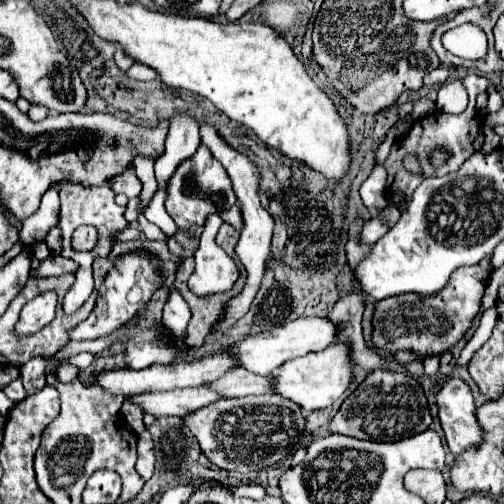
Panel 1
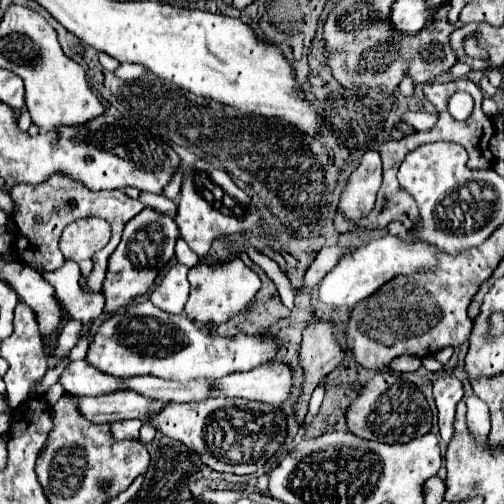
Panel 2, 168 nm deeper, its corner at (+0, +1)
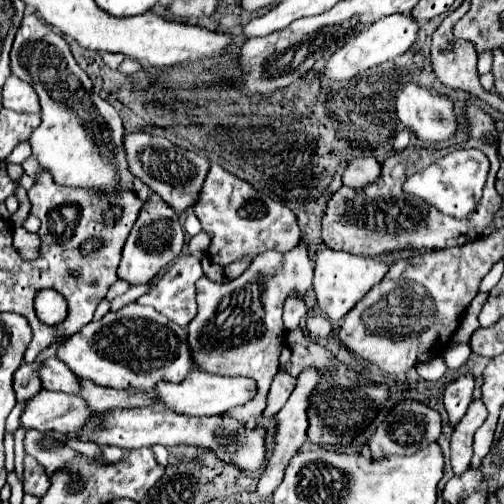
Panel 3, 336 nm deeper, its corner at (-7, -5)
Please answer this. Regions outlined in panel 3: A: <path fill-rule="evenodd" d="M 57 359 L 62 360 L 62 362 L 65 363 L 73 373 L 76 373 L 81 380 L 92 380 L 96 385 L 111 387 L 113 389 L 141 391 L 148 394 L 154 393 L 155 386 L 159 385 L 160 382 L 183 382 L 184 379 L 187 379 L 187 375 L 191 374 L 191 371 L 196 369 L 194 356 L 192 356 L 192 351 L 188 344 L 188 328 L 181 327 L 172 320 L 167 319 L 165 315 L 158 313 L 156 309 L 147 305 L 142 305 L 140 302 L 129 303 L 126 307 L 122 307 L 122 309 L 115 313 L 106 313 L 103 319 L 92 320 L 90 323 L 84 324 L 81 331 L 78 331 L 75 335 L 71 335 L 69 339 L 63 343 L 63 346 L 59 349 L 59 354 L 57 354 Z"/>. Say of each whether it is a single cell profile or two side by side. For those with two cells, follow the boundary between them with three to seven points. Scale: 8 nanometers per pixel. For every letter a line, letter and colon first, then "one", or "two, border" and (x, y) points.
A: one

